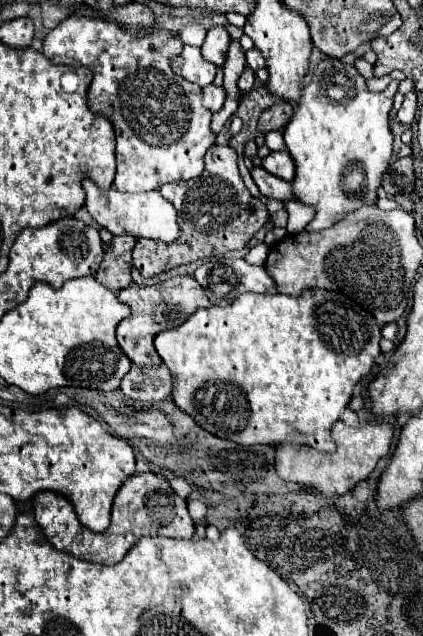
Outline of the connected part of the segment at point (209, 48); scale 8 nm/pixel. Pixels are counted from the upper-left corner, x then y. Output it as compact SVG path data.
M214 26L208 30L206 40L202 44L202 56L214 66L222 66L226 60L226 52L230 46L230 34L224 26Z

